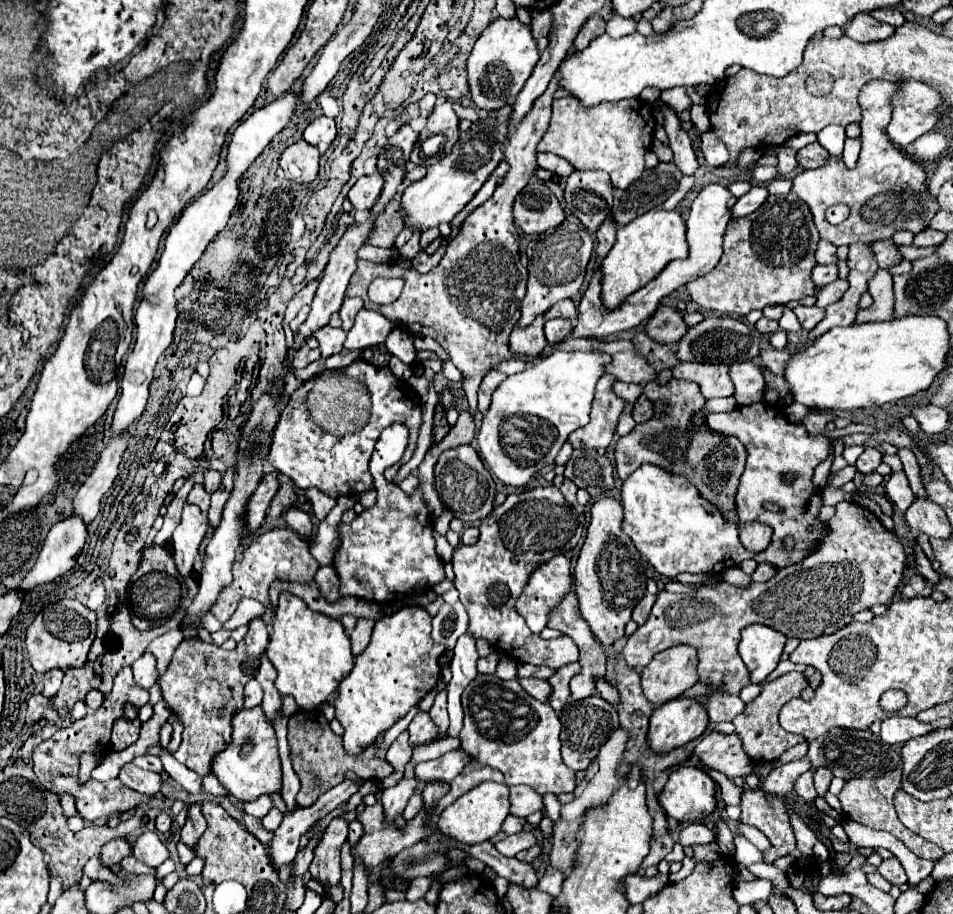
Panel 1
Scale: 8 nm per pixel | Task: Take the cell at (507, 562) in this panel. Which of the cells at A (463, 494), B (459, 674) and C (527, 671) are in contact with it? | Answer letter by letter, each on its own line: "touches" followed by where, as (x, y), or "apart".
A: touches (487, 514)
B: touches (472, 634)
C: touches (537, 665)

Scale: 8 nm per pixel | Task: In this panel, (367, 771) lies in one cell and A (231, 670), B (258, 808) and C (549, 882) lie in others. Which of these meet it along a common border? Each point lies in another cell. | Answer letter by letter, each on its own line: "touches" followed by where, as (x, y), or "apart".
A: apart
B: apart
C: apart

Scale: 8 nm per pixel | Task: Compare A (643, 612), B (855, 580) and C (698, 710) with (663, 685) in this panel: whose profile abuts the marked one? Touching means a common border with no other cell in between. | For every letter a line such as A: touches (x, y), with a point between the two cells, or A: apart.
A: apart
B: touches (672, 647)
C: touches (668, 701)

